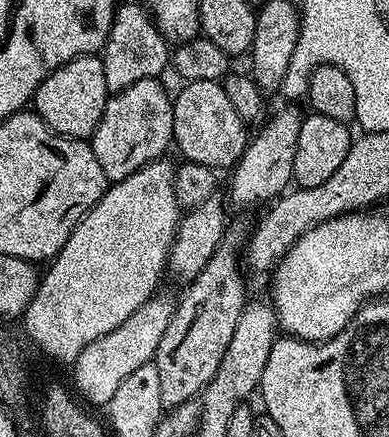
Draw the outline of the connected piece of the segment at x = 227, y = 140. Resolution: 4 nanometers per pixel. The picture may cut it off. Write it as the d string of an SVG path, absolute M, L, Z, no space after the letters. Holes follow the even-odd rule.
M195 82L182 83L173 101L173 144L182 152L182 157L199 162L214 170L232 169L243 154L247 143L247 126L235 114L231 98L227 98L224 83ZM246 132L246 136L245 136Z

